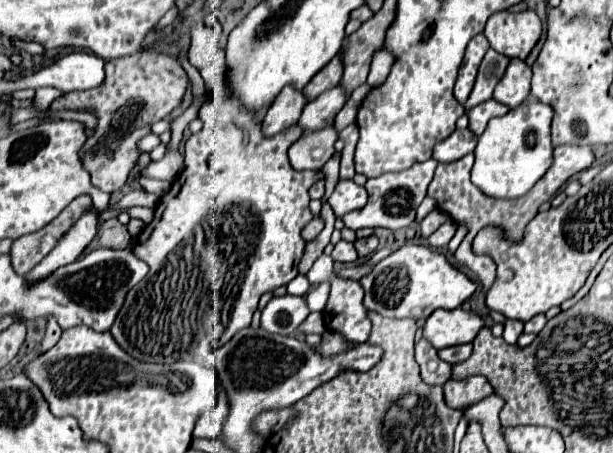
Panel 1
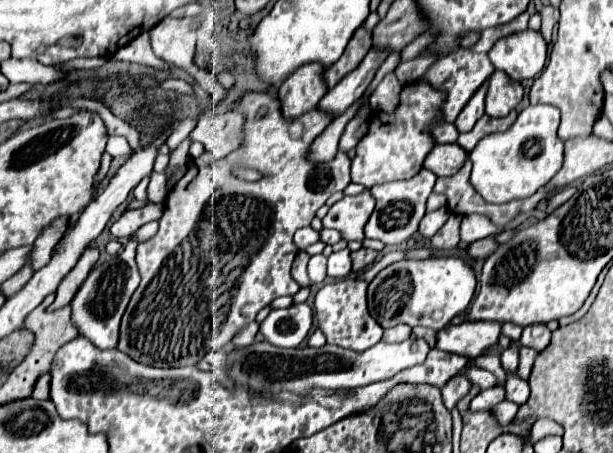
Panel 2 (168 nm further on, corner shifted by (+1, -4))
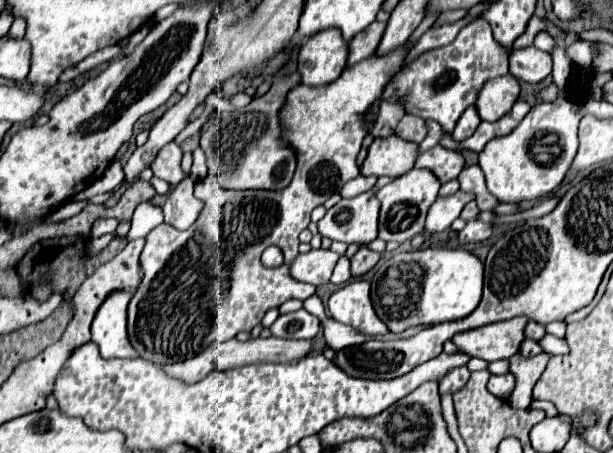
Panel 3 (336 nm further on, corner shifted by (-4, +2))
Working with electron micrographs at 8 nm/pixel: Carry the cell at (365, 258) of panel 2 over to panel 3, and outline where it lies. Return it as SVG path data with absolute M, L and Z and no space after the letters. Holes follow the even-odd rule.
M362 246L362 248L350 258L350 262L352 262L352 276L362 276L362 274L366 274L372 266L376 266L378 260L380 260L380 252L374 252L374 250Z

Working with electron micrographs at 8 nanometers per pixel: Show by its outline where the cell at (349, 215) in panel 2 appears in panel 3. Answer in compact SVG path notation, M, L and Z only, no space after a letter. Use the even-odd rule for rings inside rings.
M382 176L378 178L372 190L358 194L354 198L342 198L318 222L320 234L330 240L340 240L346 244L372 242L378 234L378 210L381 206L376 198L376 192L386 182L390 180Z

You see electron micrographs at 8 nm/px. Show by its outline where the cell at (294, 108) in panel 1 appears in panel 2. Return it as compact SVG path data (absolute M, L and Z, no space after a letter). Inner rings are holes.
M303 64L295 76L289 76L279 86L279 100L283 106L285 118L301 116L313 108L317 108L319 100L327 94L327 82L323 80L325 68L319 64Z

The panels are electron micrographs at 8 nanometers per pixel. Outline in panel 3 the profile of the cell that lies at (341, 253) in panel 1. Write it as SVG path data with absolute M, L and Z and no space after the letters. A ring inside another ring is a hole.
M342 254L340 260L338 260L338 264L336 264L336 268L334 268L334 274L332 274L330 282L336 284L336 286L340 286L340 284L348 282L350 278L352 278L352 274L350 274L350 258Z

